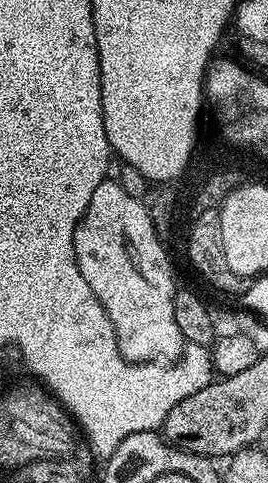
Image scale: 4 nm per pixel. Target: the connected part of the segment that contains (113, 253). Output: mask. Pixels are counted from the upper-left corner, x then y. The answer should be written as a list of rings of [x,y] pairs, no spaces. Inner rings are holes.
[[[107,179],[92,191],[92,203],[74,232],[74,250],[80,275],[84,275],[88,287],[100,299],[108,319],[118,336],[118,346],[128,361],[156,361],[169,363],[182,355],[184,344],[180,327],[176,327],[176,315],[172,315],[172,303],[176,292],[174,269],[166,254],[163,238],[154,230],[152,219],[146,210],[145,200],[128,195],[116,179]]]

